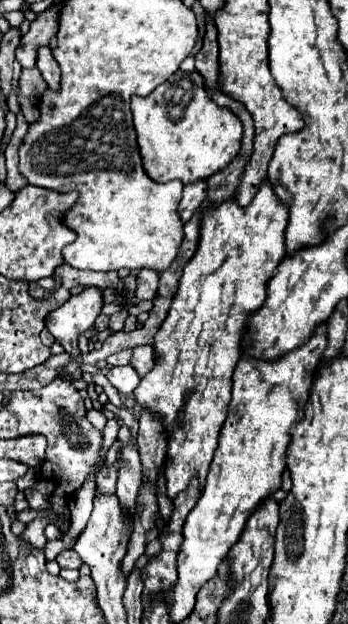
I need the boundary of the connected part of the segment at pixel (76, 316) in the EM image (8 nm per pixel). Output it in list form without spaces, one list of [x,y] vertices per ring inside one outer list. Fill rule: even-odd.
[[[88,286],[82,294],[72,296],[64,306],[46,316],[48,332],[64,346],[72,356],[81,354],[78,347],[80,332],[92,328],[94,320],[102,310],[102,292],[94,286]]]

